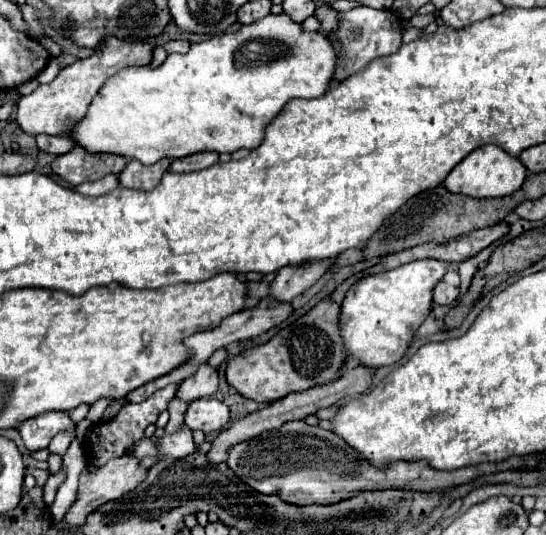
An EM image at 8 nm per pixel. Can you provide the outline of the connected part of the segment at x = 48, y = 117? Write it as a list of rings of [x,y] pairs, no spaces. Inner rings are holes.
[[[104,37],[98,51],[86,59],[78,59],[72,65],[66,65],[52,83],[38,85],[34,93],[20,97],[16,121],[28,135],[66,135],[70,129],[80,121],[88,105],[92,103],[94,95],[100,91],[104,81],[112,75],[116,75],[124,67],[132,65],[150,65],[152,61],[152,45],[148,41],[134,41],[134,39],[116,39],[116,37]]]

